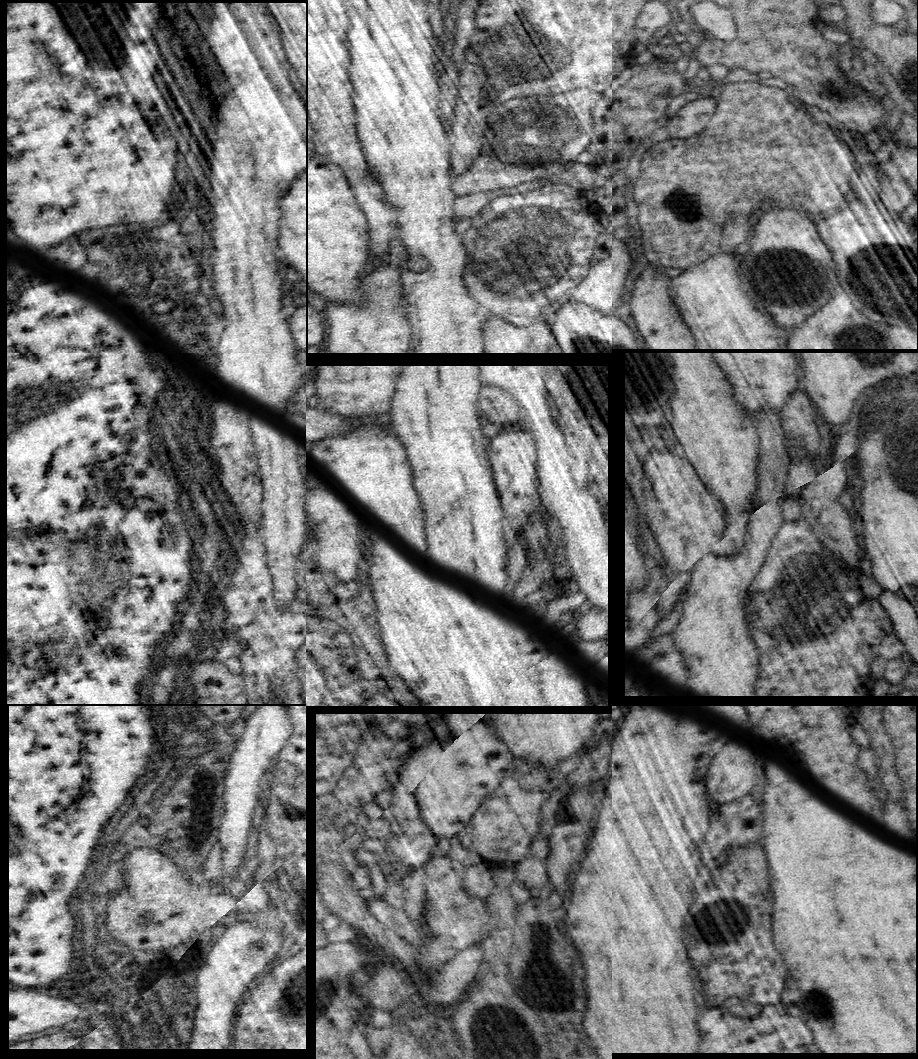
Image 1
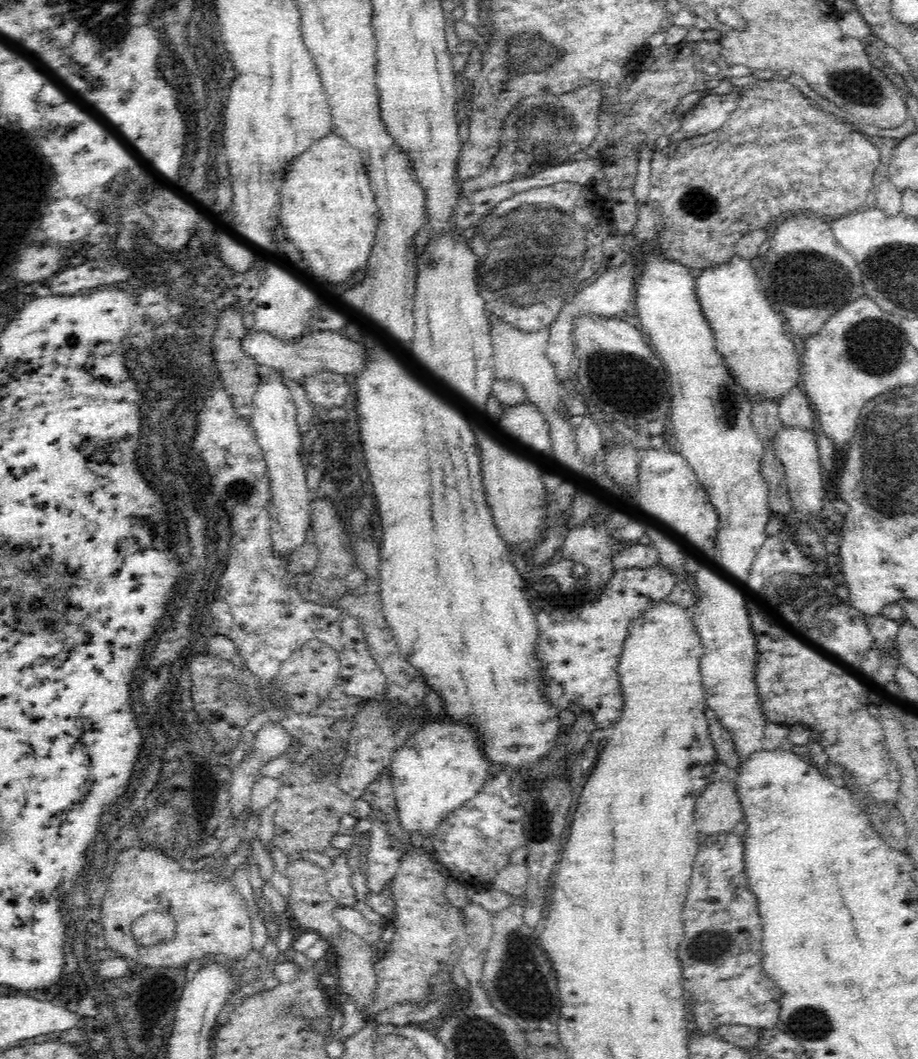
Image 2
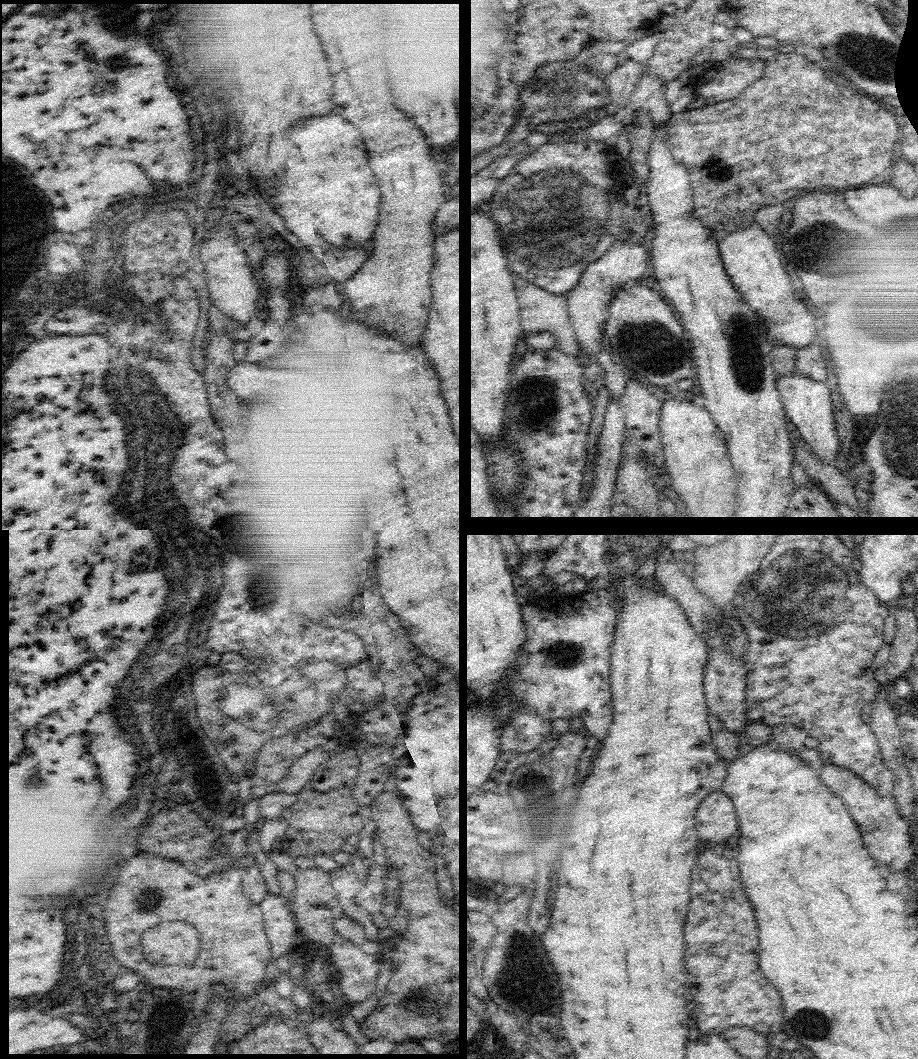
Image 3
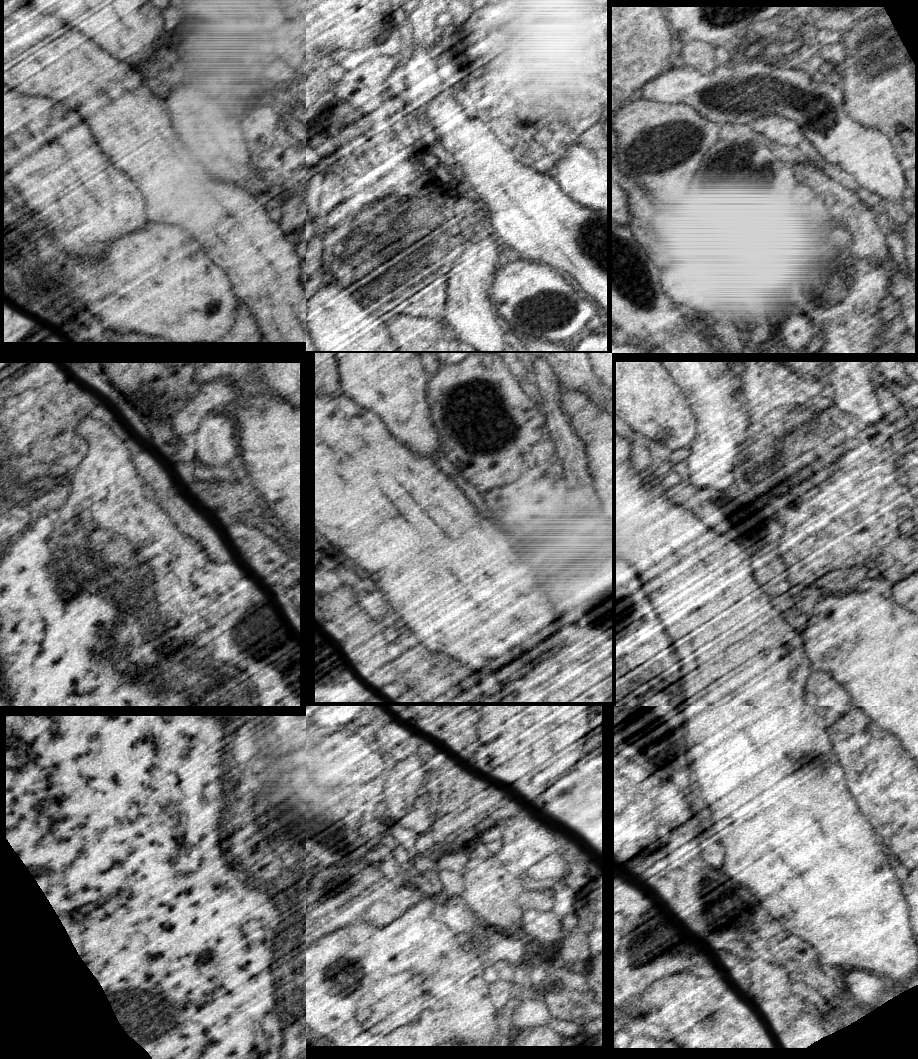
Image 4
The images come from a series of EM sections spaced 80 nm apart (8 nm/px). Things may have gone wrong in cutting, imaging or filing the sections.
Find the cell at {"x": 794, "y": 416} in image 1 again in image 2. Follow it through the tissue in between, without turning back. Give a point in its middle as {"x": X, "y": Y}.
{"x": 795, "y": 408}

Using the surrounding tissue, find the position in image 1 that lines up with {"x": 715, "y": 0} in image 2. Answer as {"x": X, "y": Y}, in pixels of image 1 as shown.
{"x": 702, "y": 4}

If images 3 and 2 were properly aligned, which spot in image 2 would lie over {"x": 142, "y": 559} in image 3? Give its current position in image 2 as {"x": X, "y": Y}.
{"x": 137, "y": 539}

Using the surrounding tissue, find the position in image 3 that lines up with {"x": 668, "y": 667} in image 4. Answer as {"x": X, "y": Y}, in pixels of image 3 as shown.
{"x": 594, "y": 727}

